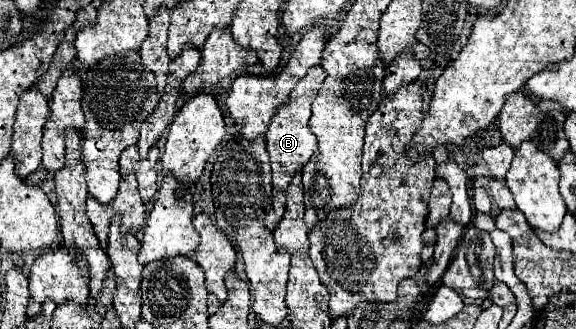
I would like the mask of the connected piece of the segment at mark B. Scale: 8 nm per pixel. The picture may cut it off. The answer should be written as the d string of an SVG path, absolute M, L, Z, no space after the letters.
M314 67L310 69L310 73L294 87L294 91L290 93L290 103L284 105L282 109L278 109L274 121L270 121L268 131L266 131L266 149L270 155L270 165L272 165L272 187L274 187L274 201L272 201L272 211L266 215L266 225L270 231L274 231L280 223L280 217L284 215L284 207L286 207L286 189L290 185L290 181L294 179L294 175L310 161L310 157L316 153L316 141L314 135L308 129L308 119L312 115L312 101L316 99L316 93L320 89L320 85L324 83L326 73L322 71L322 67Z

